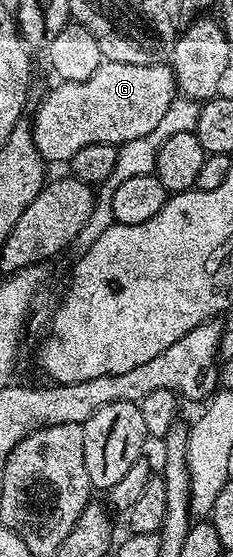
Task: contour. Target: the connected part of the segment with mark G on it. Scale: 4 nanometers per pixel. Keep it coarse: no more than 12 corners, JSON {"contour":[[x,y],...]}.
{"contour":[[103,61],[32,118],[47,164],[156,129],[176,98],[166,63]]}

